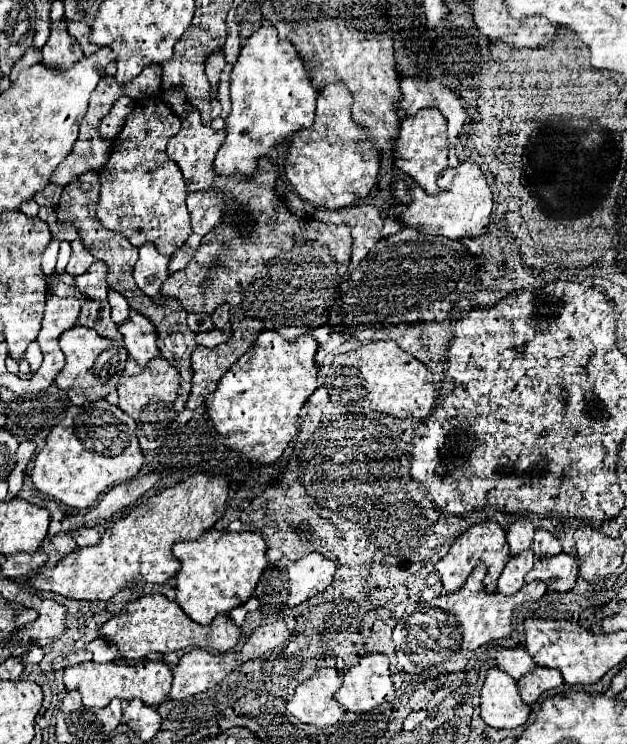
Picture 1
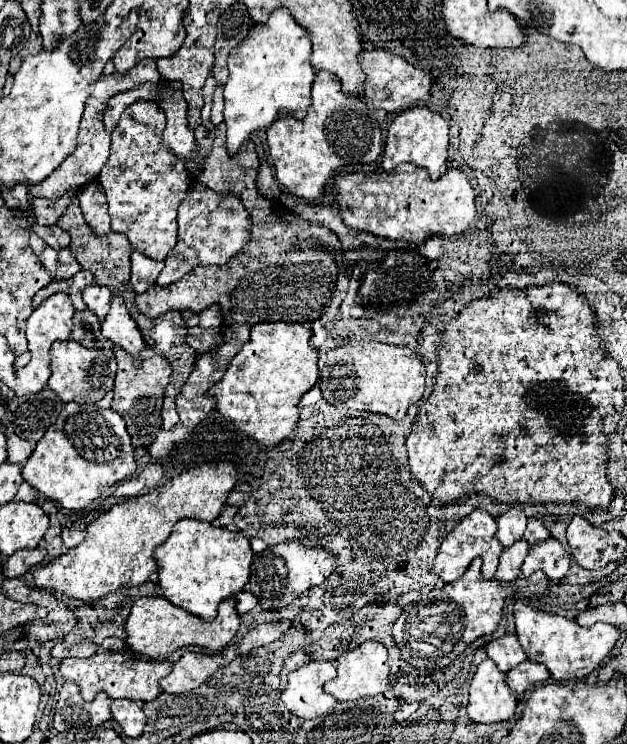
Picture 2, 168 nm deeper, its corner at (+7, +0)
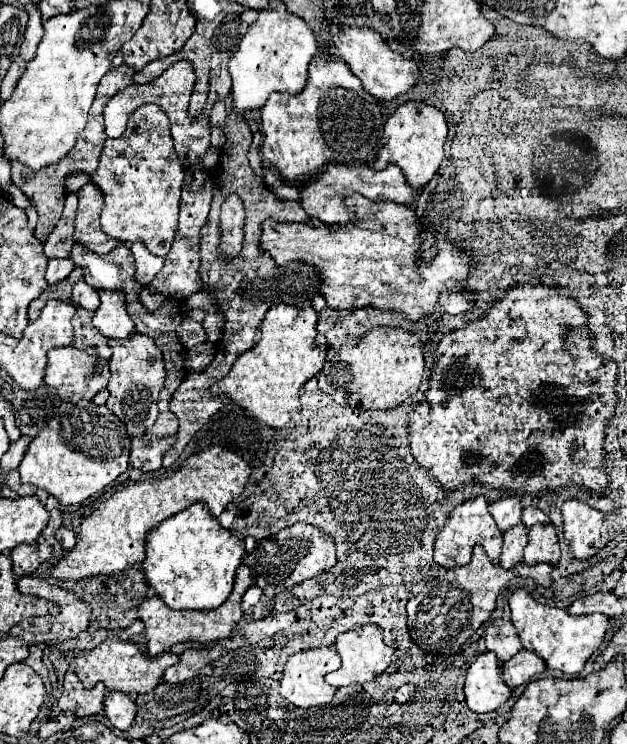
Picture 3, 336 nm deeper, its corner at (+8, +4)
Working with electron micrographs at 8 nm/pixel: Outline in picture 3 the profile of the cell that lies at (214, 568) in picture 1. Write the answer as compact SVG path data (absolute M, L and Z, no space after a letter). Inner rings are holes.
M197 501L147 533L141 571L147 585L153 587L171 609L217 609L233 589L235 571L241 565L243 553L243 541L223 529L209 507Z

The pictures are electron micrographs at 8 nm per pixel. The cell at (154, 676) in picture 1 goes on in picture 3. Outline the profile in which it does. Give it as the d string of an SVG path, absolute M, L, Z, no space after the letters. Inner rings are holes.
M107 637L99 647L91 651L79 651L67 657L71 671L77 673L81 683L91 689L95 683L103 681L109 691L125 691L125 693L151 693L157 685L159 679L163 677L163 671L169 665L175 665L179 657L175 653L163 653L157 657L145 655L137 643L133 641L123 641L121 637Z

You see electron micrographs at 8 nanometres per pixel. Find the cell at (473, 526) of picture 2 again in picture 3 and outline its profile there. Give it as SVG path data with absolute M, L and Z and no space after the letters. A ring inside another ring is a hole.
M483 495L473 497L463 501L461 505L457 505L453 509L453 513L449 515L445 527L437 533L435 539L435 561L445 567L445 569L455 569L455 567L463 567L471 561L471 551L475 545L483 545L487 555L495 561L501 555L501 545L503 545L503 533L499 531L499 527L495 525L489 509L487 509L487 501Z

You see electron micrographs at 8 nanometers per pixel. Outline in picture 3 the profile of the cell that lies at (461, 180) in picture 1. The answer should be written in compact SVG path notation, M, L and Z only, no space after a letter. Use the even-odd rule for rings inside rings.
M329 163L319 175L311 177L305 181L303 189L301 189L301 207L305 209L305 213L309 217L315 217L323 223L349 223L349 219L353 219L353 215L345 209L343 205L343 197L347 197L349 193L361 193L363 197L371 197L373 201L395 201L401 205L409 205L415 209L415 197L417 191L411 189L401 173L401 169L397 169L397 165L387 165L381 171L375 171L371 167L347 167L347 165L337 165L337 163Z

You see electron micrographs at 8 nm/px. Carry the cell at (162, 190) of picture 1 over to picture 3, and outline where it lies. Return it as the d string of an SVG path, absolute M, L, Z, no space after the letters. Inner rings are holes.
M157 105L137 109L129 117L125 133L105 141L99 167L91 175L91 181L101 189L105 199L101 211L103 233L123 243L141 241L153 255L165 257L177 229L183 177L185 173L175 153L165 113Z

